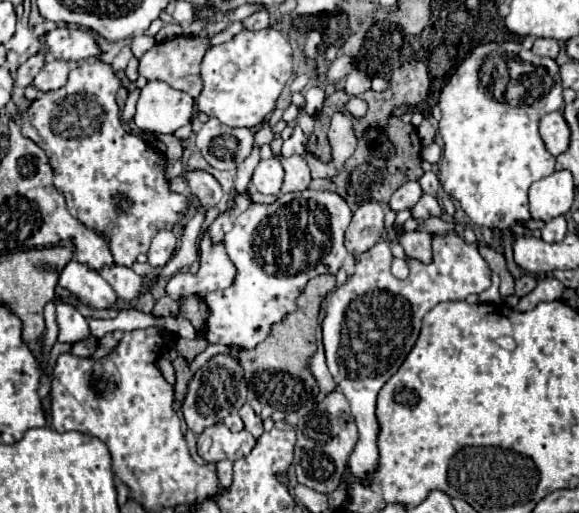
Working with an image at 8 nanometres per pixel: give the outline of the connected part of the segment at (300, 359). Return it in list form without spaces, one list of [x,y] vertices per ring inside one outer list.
[[[333,275],[313,277],[313,281],[309,281],[309,285],[301,289],[301,297],[297,297],[297,311],[289,313],[285,321],[279,321],[277,325],[273,325],[269,337],[261,341],[257,347],[237,349],[233,353],[231,353],[231,347],[225,347],[225,345],[217,347],[217,353],[229,353],[231,357],[239,361],[239,365],[245,371],[245,381],[247,381],[249,391],[255,393],[255,397],[261,403],[267,403],[269,407],[287,413],[287,411],[297,411],[299,407],[303,407],[305,403],[317,397],[319,389],[313,375],[307,371],[307,359],[317,349],[315,333],[319,327],[321,303],[325,295],[333,291],[335,287],[337,283]]]

